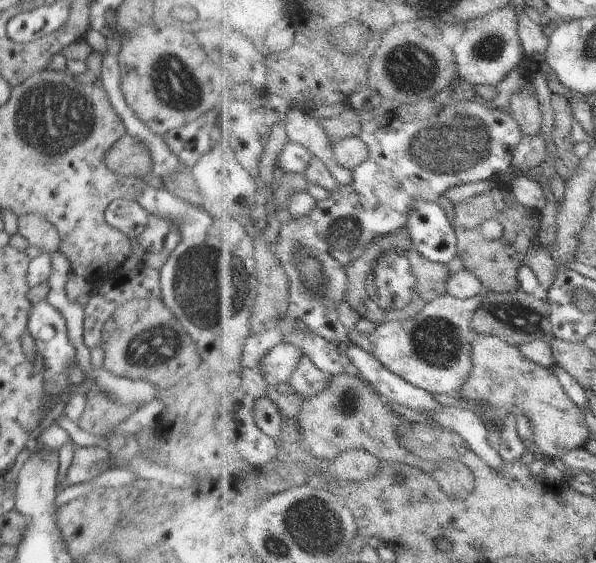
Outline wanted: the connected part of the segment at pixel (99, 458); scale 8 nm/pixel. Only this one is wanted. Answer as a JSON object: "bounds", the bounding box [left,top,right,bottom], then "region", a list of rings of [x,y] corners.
{"bounds":[57,446,113,492],"region":[[[75,446],[73,462],[69,467],[66,481],[61,486],[57,484],[57,492],[74,483],[87,481],[103,471],[113,468],[109,467],[109,455],[110,453],[102,446]]]}

